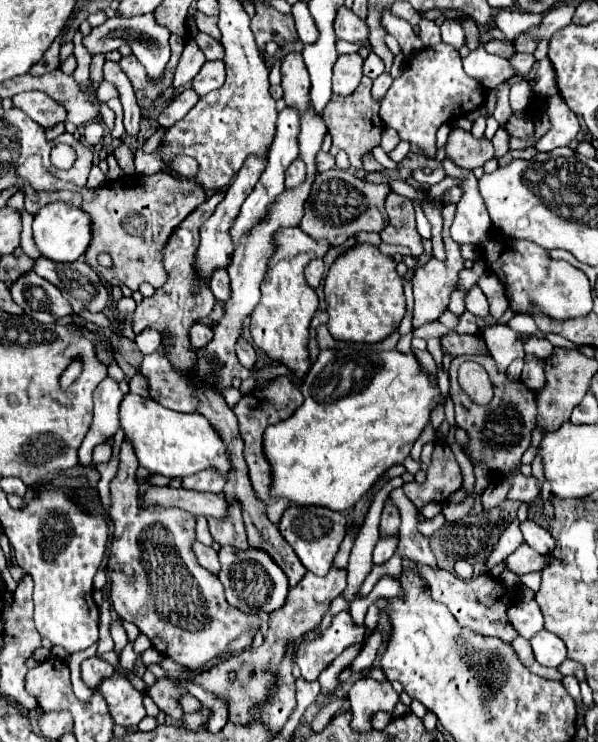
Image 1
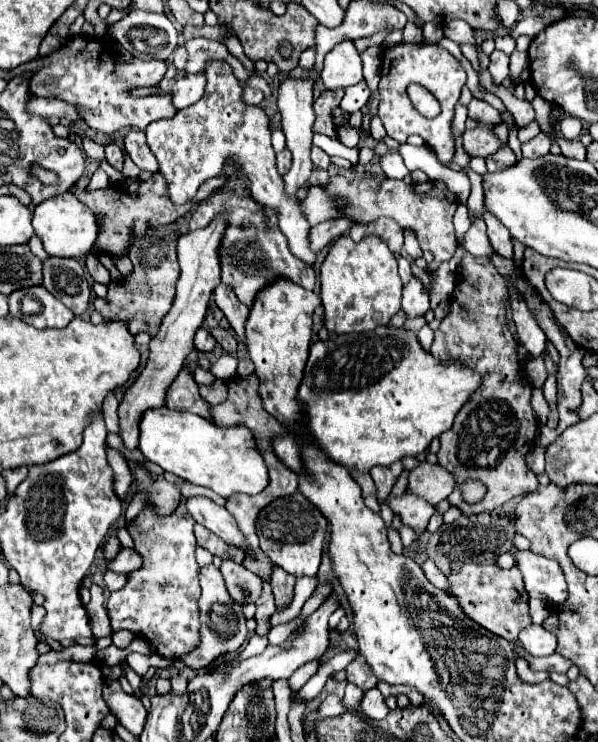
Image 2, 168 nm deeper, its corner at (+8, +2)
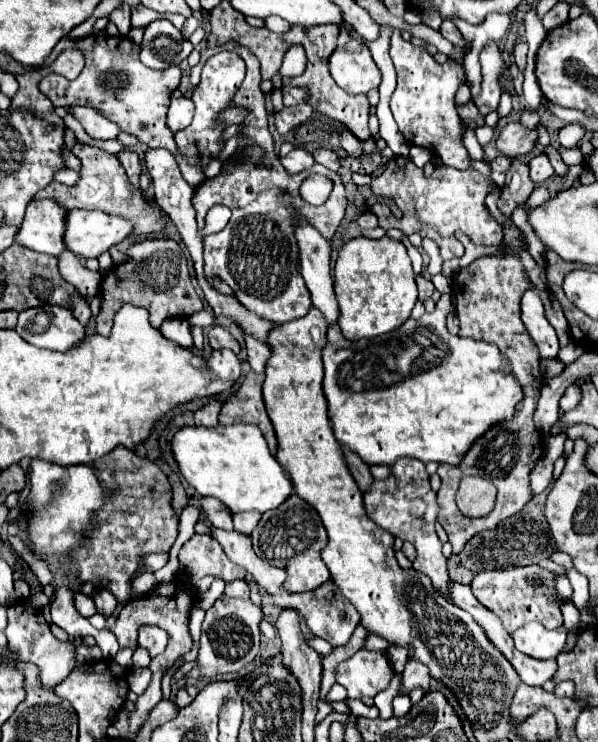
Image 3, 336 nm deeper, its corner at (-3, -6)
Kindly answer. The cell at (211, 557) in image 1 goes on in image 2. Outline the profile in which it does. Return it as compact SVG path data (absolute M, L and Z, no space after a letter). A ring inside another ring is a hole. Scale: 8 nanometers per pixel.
M214 565L202 567L200 569L200 587L202 587L202 595L200 595L200 643L194 651L190 651L188 655L182 655L184 665L188 669L194 669L194 671L206 669L212 661L216 661L218 657L222 657L226 653L240 651L240 647L248 639L242 605L236 603L228 595L224 579L220 575L220 569L216 569Z

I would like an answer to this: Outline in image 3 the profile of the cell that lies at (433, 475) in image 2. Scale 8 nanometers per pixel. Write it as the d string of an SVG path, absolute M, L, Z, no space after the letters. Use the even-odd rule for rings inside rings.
M463 477L457 489L457 507L467 517L489 515L495 507L497 490L495 485L481 477Z

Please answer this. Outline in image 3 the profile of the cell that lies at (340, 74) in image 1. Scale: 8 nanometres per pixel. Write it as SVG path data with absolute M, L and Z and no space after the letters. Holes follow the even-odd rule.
M355 39L329 57L329 69L335 83L351 95L369 93L371 89L377 89L381 81L381 73L369 53L369 47Z

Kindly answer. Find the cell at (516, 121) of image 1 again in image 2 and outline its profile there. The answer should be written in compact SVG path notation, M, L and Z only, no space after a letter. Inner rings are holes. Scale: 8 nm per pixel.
M472 99L468 103L468 117L476 119L478 123L484 123L484 125L498 125L500 123L500 113L488 105L486 101L478 101L478 99Z

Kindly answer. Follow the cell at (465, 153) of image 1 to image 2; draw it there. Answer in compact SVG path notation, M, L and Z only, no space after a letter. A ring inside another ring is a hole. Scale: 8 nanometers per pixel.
M476 127L474 131L464 131L464 149L470 157L488 157L498 151L502 145L500 139L492 133L492 127Z

